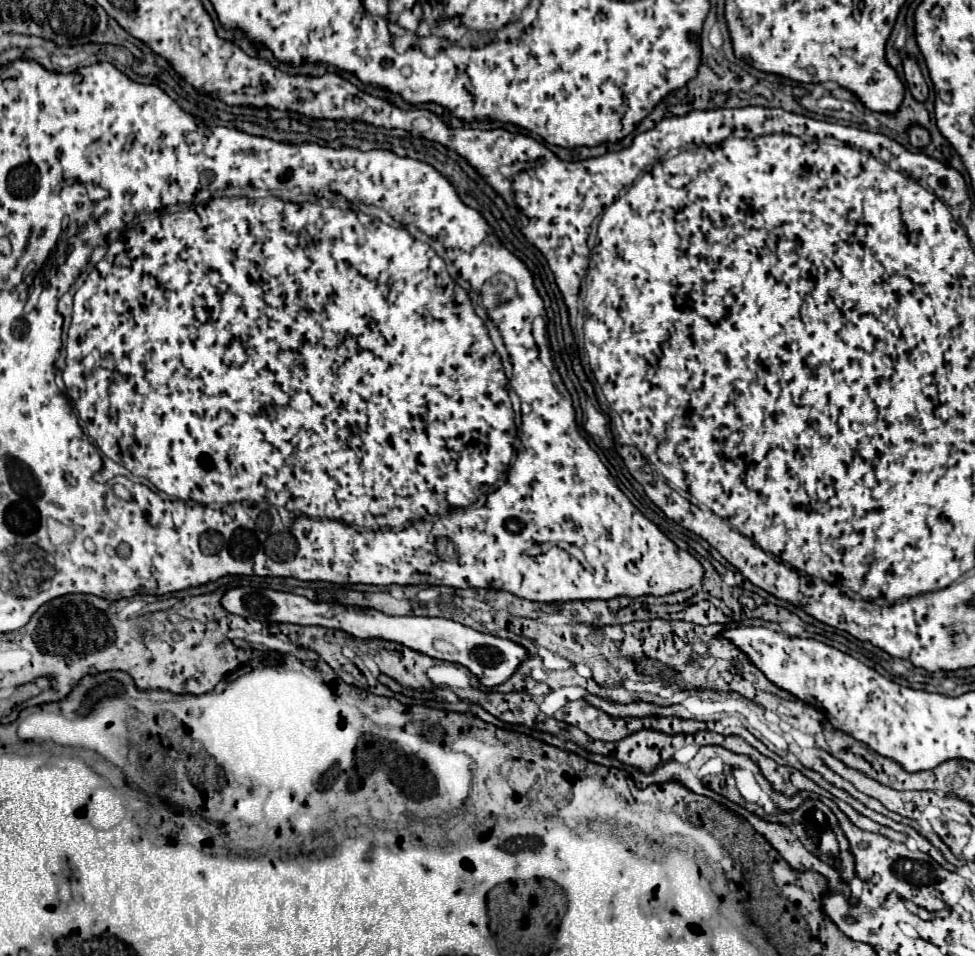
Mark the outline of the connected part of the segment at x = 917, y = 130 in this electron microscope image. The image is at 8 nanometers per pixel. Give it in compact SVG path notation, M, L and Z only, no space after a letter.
M911 125L911 127L907 127L907 135L909 135L909 143L911 143L913 147L925 147L925 145L929 145L929 141L931 141L929 131L923 129L921 125Z

